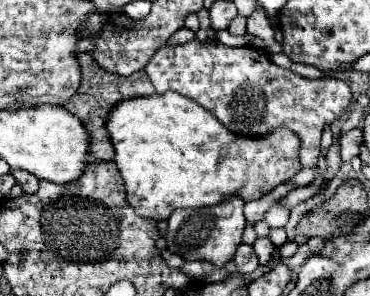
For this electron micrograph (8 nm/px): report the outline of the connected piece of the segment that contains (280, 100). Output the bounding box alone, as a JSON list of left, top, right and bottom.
[145,41,351,169]

